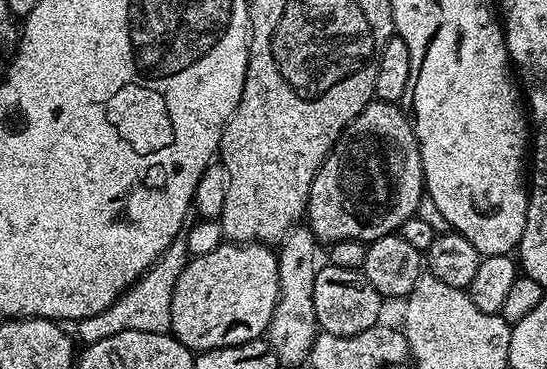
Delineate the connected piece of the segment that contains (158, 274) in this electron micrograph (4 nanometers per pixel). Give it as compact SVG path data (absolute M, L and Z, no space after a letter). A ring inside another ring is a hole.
M180 235L162 252L162 256L146 270L139 281L134 282L130 288L98 315L86 317L77 322L76 337L83 346L96 343L100 339L108 339L108 335L116 335L120 331L152 331L153 333L170 333L172 323L172 291L176 279L180 275L183 265L189 263L191 251L186 242L185 236ZM82 340L82 341L81 341Z

